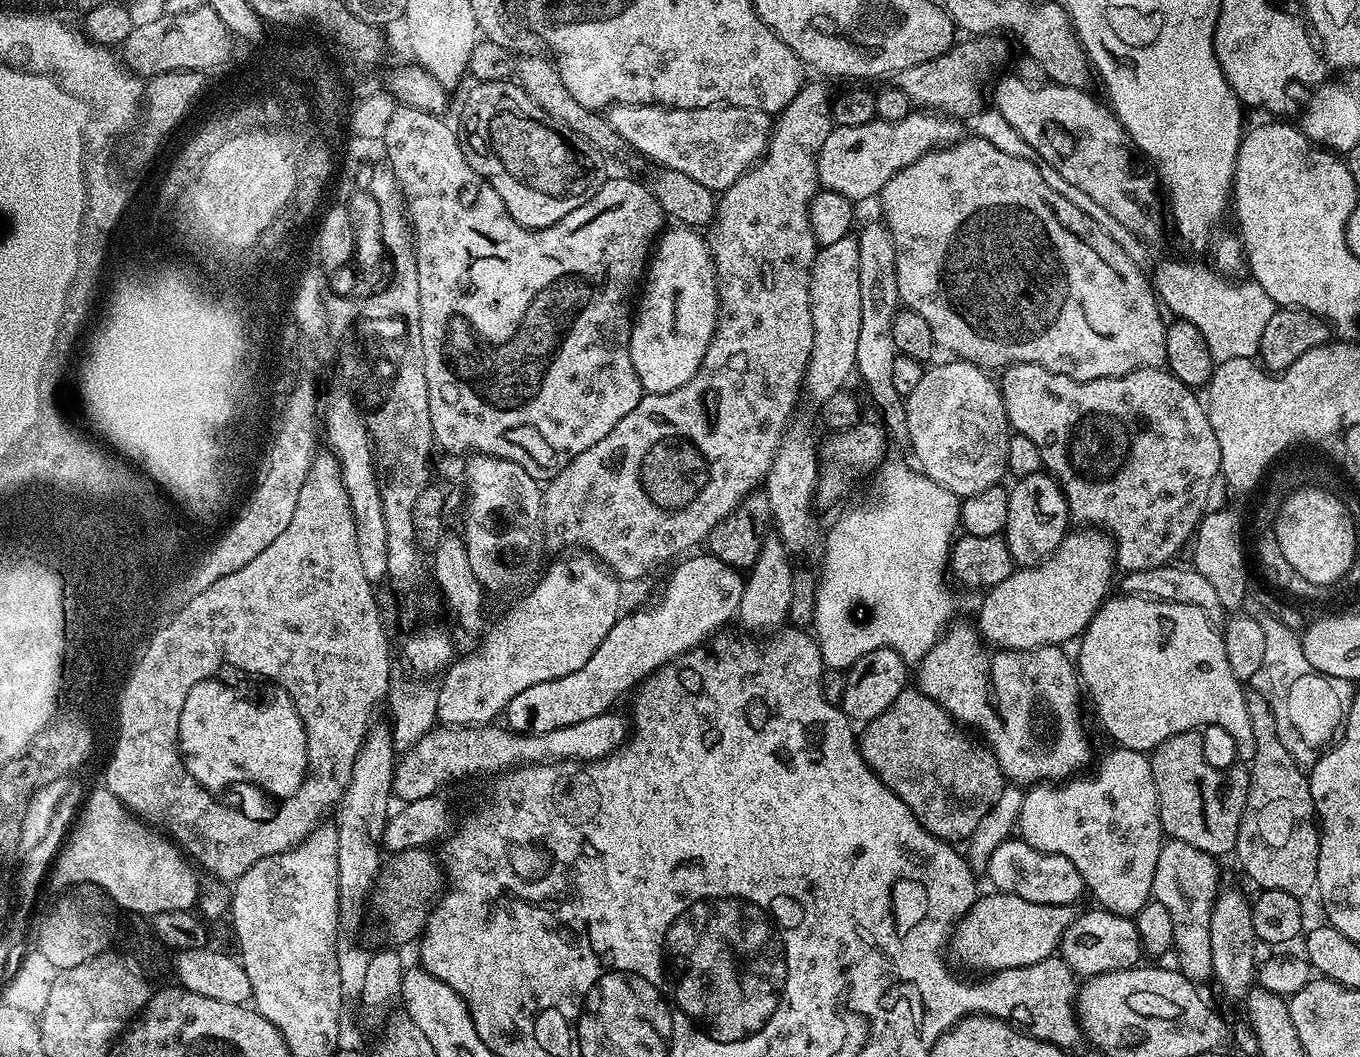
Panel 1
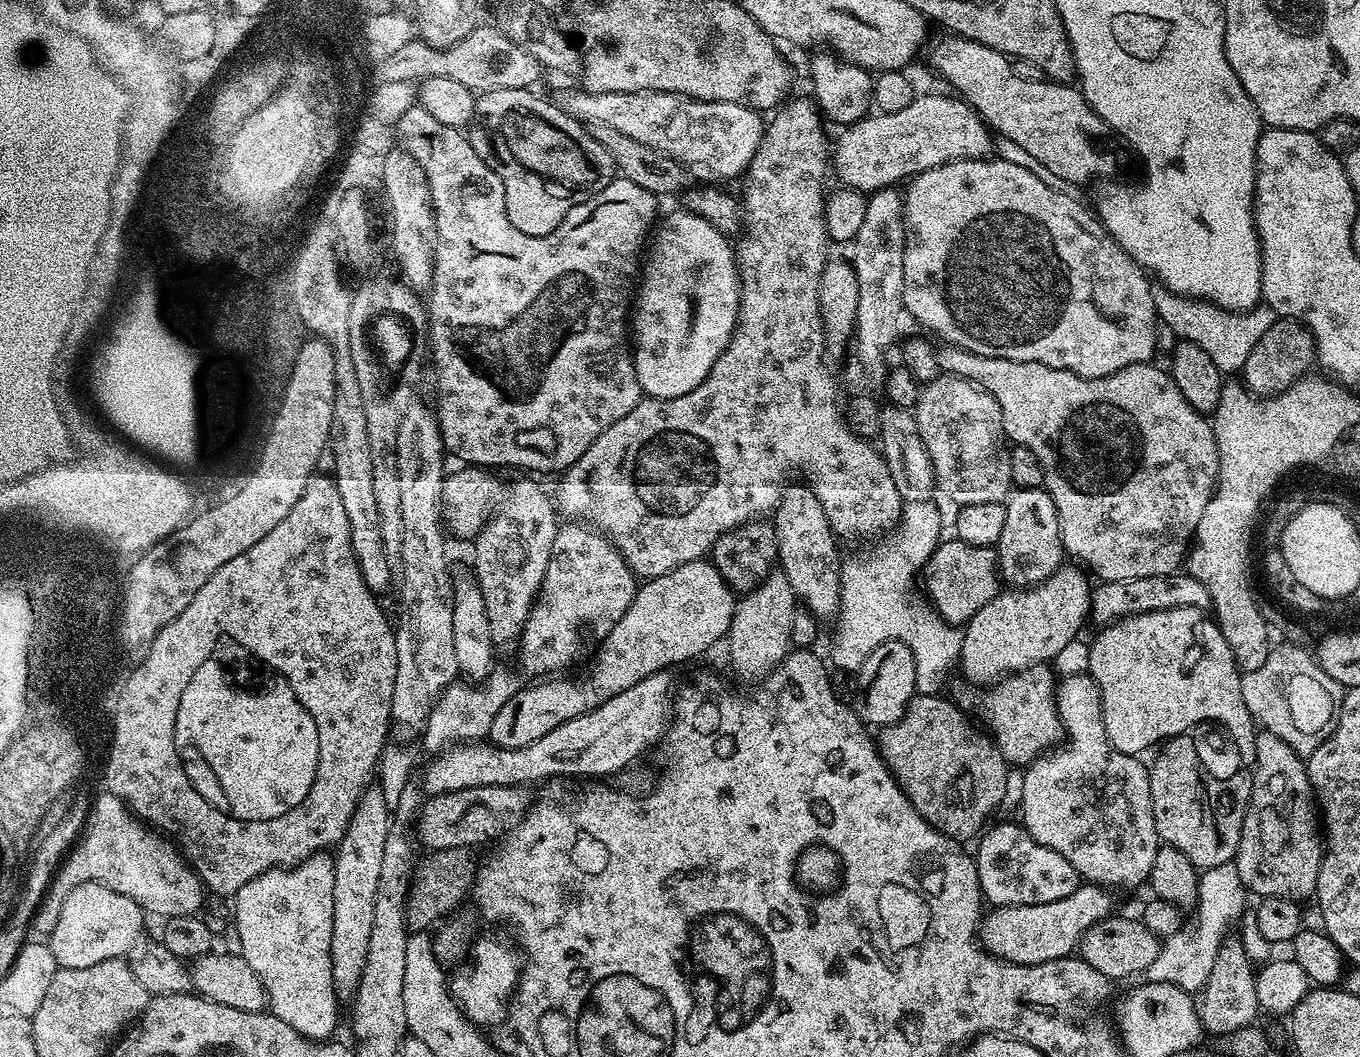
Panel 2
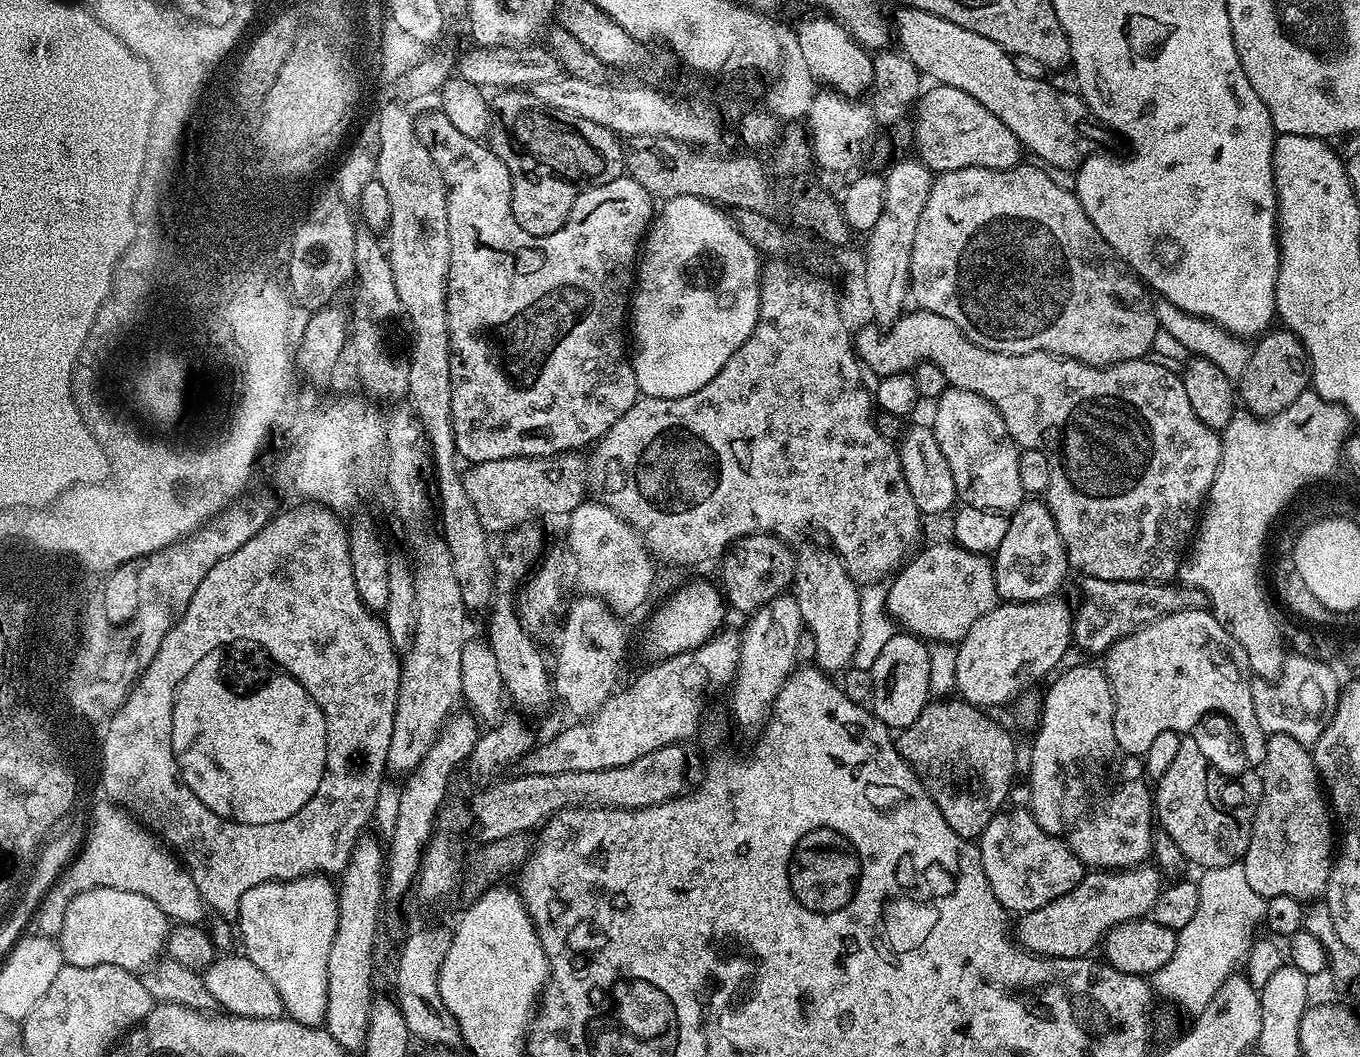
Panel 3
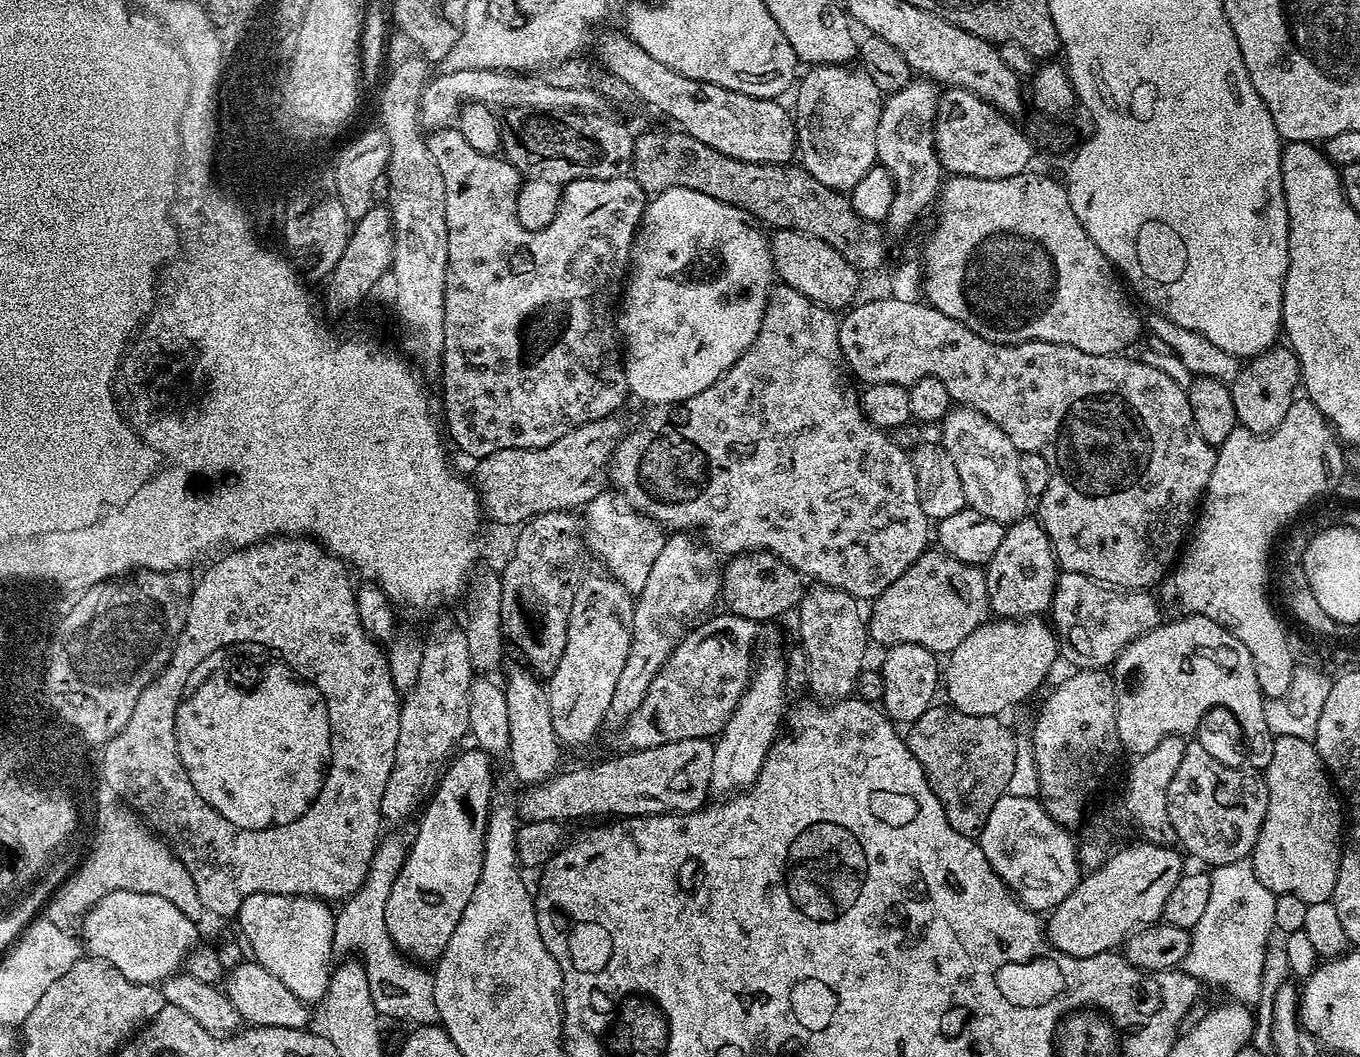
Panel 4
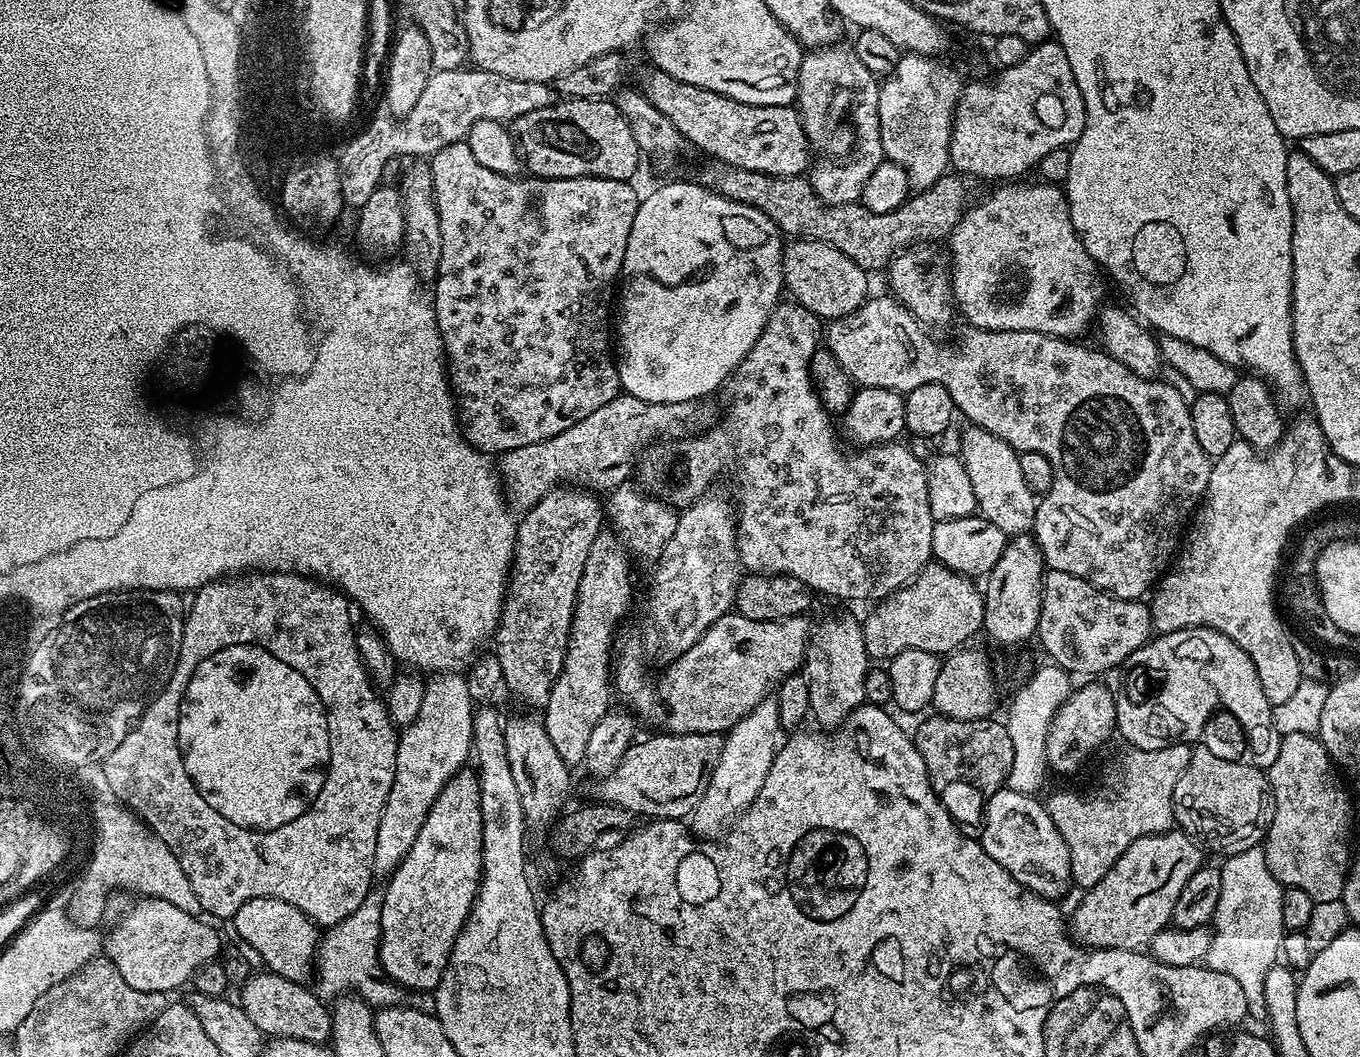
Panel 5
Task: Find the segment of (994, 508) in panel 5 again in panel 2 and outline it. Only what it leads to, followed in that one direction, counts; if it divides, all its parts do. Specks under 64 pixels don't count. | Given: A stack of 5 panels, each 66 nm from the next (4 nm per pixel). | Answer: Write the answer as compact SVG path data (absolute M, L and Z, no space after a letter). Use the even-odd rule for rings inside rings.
M941 374L921 387L914 415L918 432L922 434L930 462L936 471L936 482L941 493L944 491L956 506L978 502L1004 504L1007 501L1014 488L1010 472L1010 441L1004 435L1002 410L987 390L962 376Z

